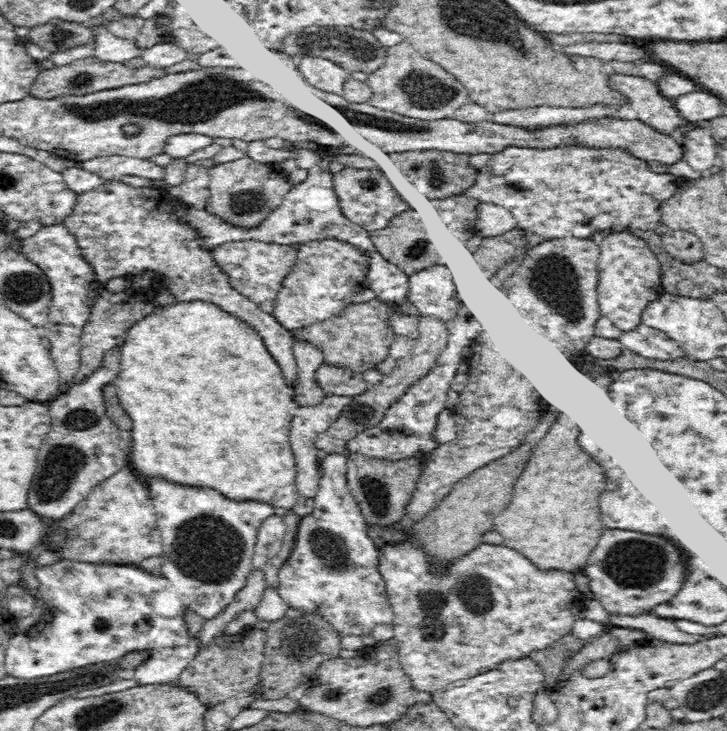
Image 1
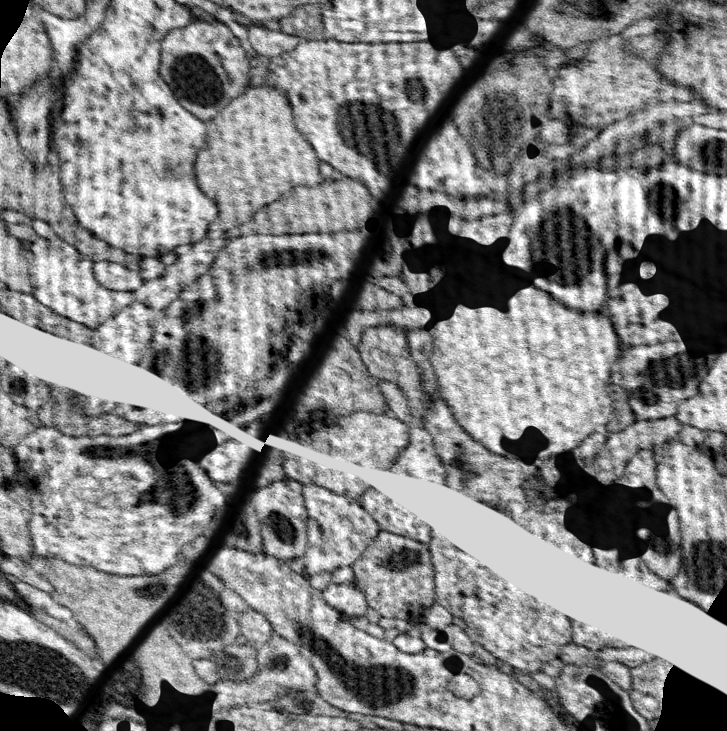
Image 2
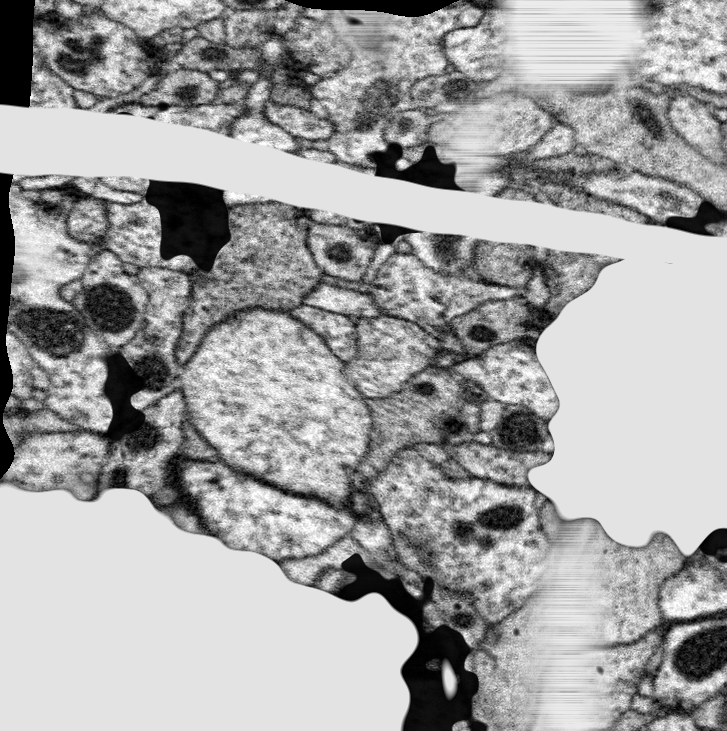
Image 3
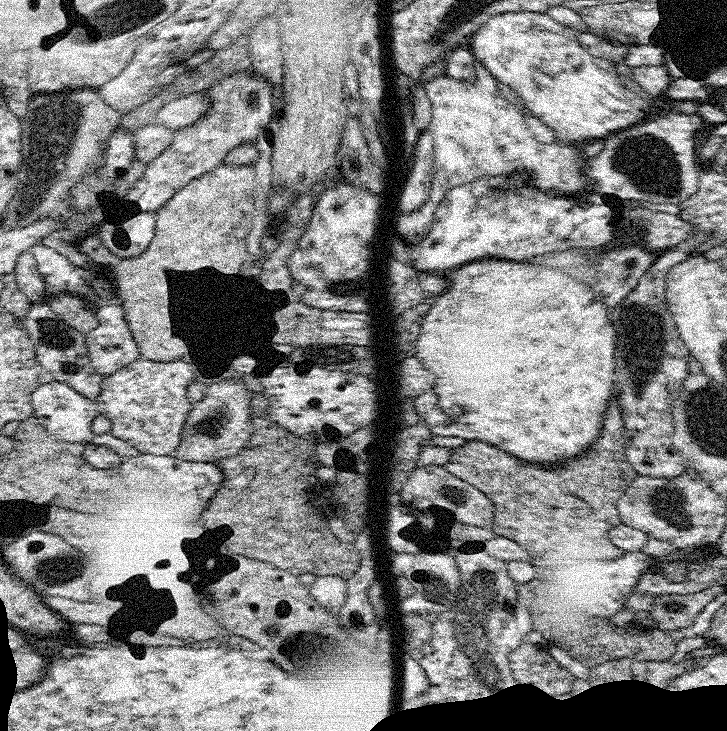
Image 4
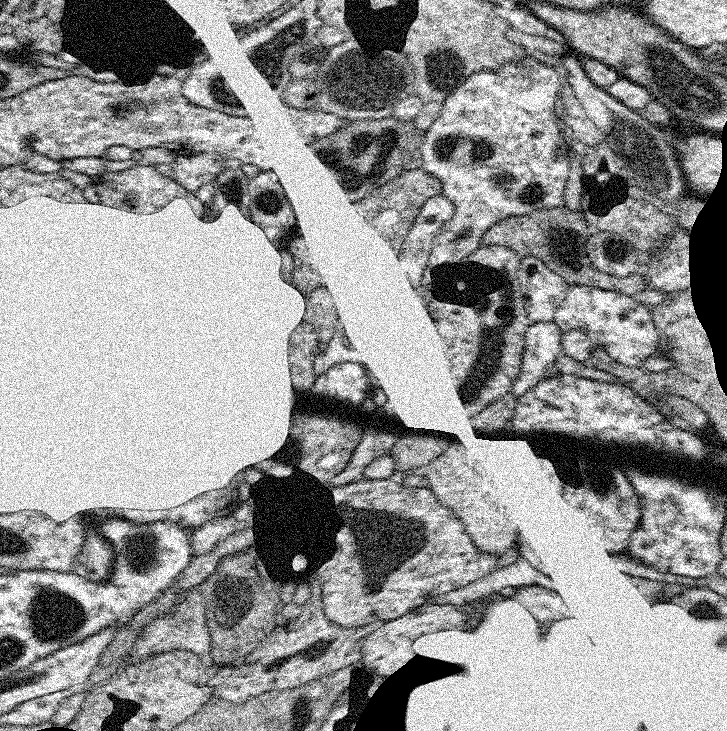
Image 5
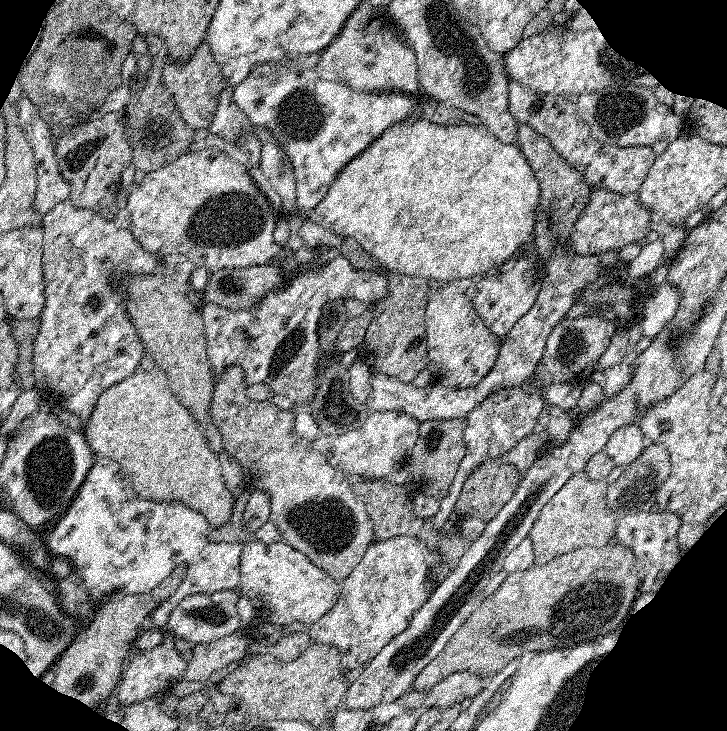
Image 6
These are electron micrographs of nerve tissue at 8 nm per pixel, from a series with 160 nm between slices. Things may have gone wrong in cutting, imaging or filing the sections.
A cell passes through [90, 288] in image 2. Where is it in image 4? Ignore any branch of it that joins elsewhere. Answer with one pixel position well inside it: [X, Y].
[61, 349]

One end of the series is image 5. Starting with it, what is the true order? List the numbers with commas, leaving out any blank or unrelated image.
5, 2, 1, 6, 3, 4

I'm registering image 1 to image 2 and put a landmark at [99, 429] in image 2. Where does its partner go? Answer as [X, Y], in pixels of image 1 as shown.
[602, 236]

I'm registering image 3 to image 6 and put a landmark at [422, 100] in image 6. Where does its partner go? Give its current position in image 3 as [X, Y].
[182, 477]

